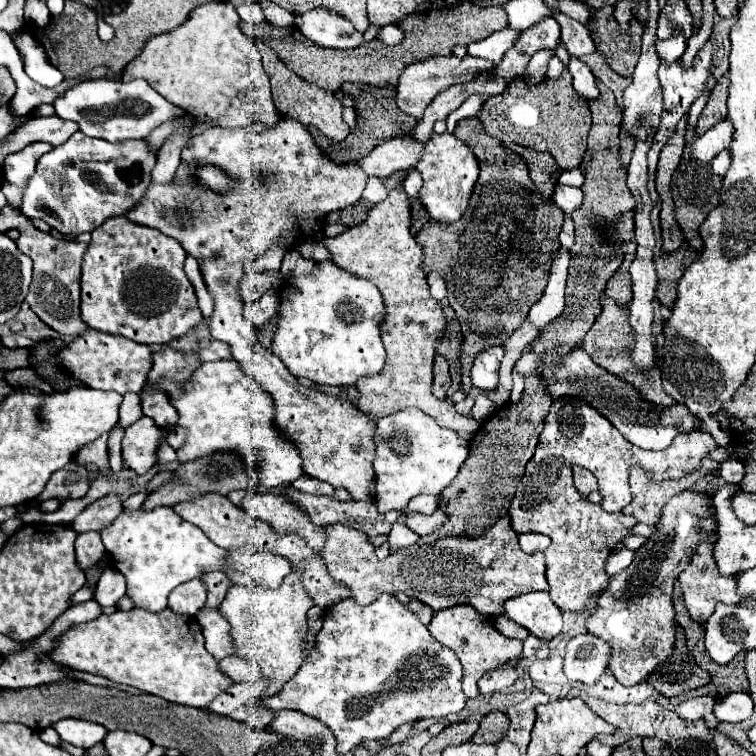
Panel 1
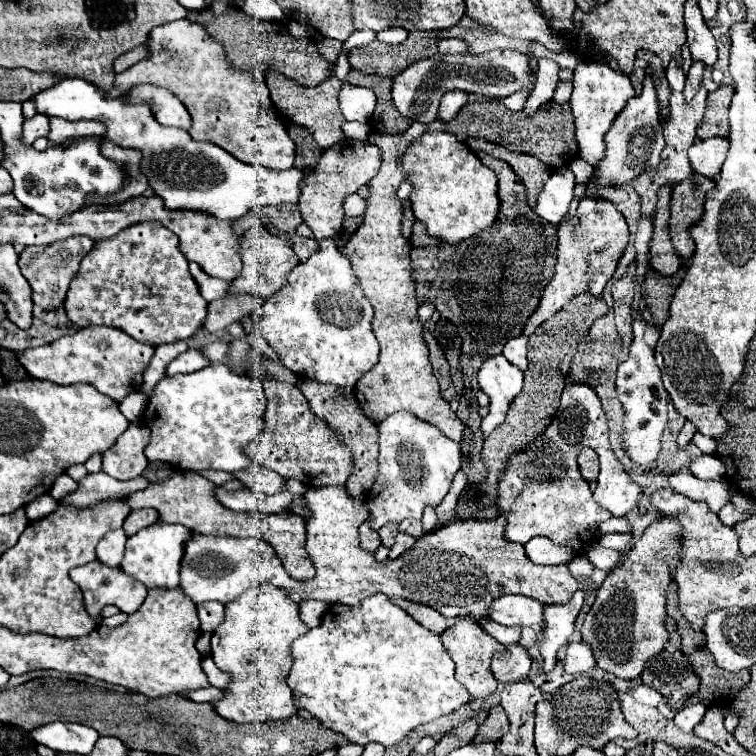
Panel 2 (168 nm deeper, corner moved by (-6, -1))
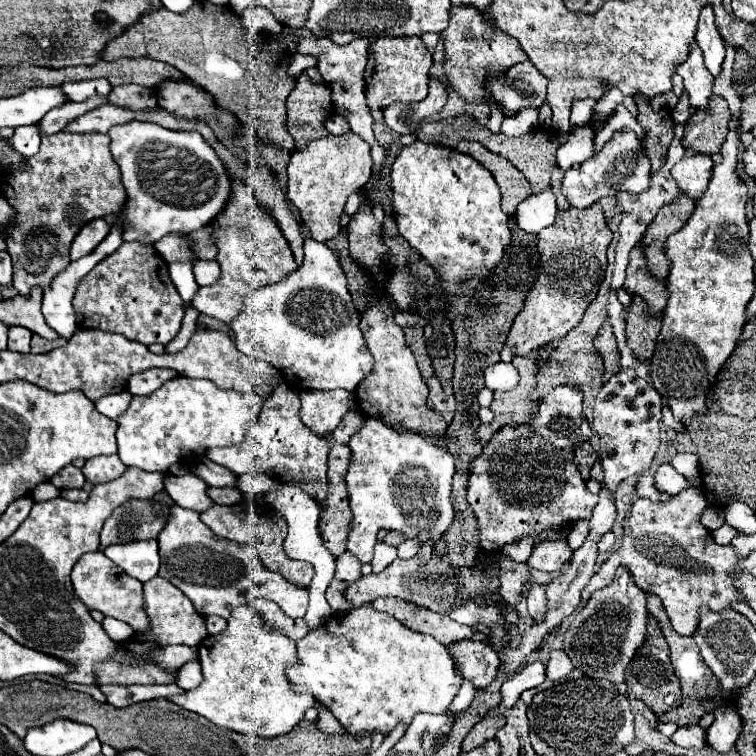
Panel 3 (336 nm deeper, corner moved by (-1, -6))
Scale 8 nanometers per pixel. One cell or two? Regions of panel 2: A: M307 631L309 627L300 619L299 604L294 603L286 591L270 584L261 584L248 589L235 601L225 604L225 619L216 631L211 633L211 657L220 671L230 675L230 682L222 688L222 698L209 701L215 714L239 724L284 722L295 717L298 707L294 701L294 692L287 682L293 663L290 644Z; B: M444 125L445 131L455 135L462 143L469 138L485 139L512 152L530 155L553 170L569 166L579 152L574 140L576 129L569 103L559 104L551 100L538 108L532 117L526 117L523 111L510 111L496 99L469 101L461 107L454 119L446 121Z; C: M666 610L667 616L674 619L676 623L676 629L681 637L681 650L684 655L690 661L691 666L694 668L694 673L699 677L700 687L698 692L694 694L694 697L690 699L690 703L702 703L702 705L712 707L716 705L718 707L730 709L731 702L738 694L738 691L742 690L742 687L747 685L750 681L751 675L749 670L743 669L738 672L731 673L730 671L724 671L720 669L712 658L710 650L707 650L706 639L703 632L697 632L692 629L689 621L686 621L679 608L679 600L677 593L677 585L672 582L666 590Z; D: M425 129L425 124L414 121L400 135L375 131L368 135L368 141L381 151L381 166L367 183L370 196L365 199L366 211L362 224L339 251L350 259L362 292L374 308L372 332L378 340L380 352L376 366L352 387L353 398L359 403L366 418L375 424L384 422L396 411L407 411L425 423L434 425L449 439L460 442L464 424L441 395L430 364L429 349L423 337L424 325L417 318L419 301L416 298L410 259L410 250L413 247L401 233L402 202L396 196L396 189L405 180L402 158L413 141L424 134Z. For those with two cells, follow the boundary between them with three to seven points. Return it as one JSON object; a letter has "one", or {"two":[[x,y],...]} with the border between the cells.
{"A":"one","B":"one","C":"one","D":"one"}

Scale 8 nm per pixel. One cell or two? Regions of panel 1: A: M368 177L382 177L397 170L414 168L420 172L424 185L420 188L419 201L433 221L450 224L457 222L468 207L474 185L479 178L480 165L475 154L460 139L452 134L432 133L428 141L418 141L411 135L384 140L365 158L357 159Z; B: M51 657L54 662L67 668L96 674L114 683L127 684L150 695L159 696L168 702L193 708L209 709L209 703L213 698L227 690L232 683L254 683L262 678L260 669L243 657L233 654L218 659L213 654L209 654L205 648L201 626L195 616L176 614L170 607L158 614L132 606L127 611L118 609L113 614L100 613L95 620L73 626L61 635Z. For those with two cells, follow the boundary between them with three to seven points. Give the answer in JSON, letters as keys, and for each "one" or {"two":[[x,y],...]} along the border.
{"A":{"two":[[425,141],[423,145],[424,150],[415,167]]},"B":{"two":[[220,659],[218,663],[219,669],[233,682]]}}

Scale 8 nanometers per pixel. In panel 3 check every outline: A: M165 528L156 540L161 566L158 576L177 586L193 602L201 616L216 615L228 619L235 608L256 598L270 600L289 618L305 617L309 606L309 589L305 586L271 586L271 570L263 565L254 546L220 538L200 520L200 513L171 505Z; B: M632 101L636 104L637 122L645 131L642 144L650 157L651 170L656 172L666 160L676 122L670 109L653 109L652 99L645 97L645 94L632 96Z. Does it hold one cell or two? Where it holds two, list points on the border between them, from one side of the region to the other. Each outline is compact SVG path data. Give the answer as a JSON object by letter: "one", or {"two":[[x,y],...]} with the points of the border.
{"A":"one","B":"one"}

